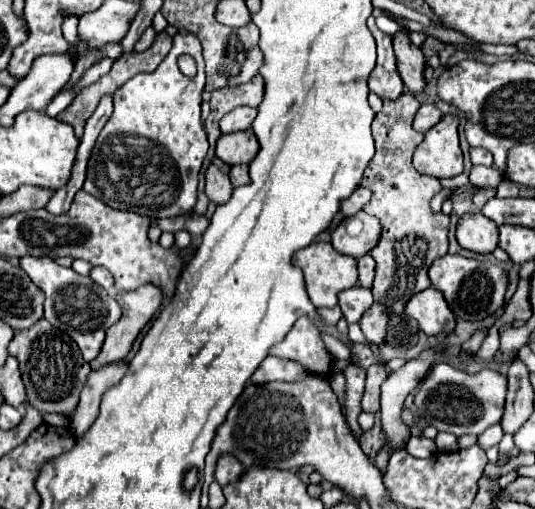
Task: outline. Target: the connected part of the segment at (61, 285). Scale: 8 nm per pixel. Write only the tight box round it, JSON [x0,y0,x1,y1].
[20,257,120,361]

